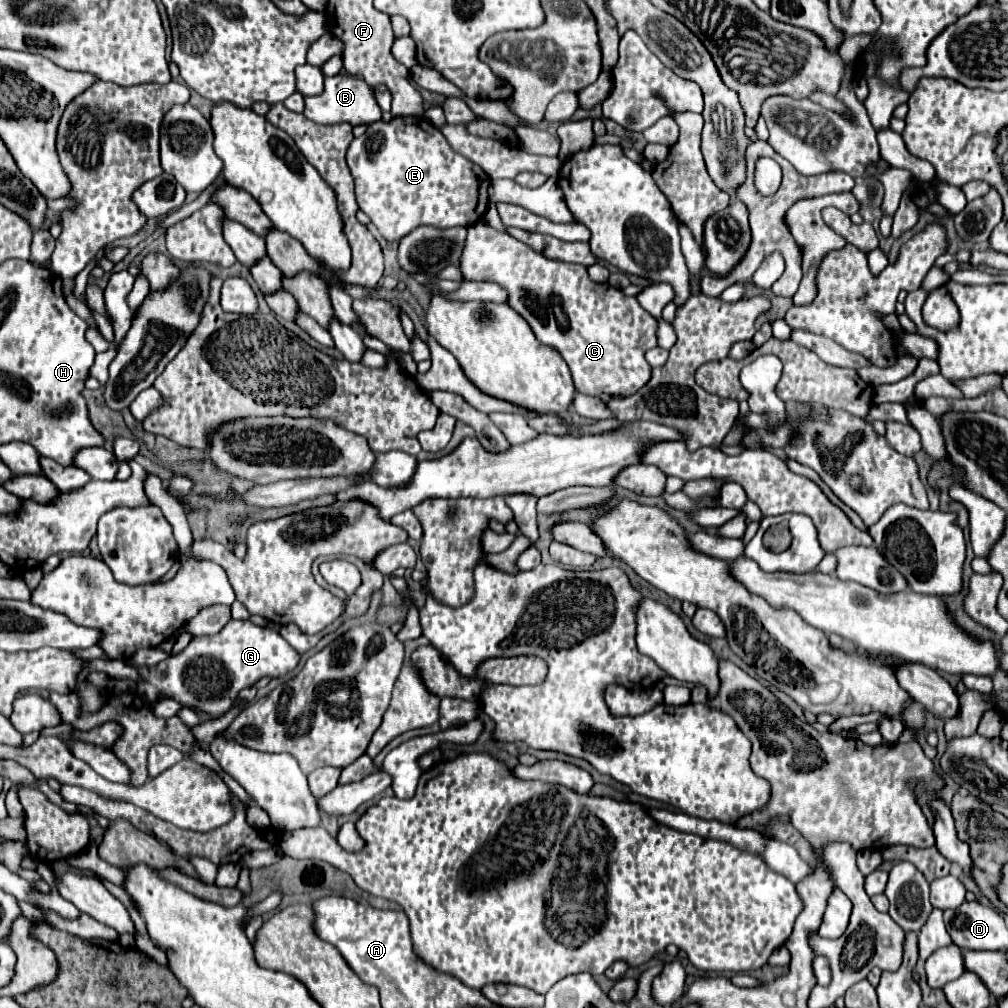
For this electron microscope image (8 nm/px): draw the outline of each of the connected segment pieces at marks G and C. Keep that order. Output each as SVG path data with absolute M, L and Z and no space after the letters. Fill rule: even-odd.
M230 620L214 636L192 638L188 648L178 656L152 666L138 668L144 682L138 684L138 694L150 704L158 696L178 700L182 706L196 706L212 718L218 718L230 710L242 688L254 686L260 678L278 678L292 672L298 666L300 654L272 628L262 628L250 620Z
M478 222L468 228L460 272L464 280L496 282L506 288L508 306L524 316L542 344L558 350L570 366L580 394L626 398L650 380L652 368L646 364L644 354L658 346L658 320L636 298L622 294L608 282L598 284L590 280L584 266L546 260L516 238Z

